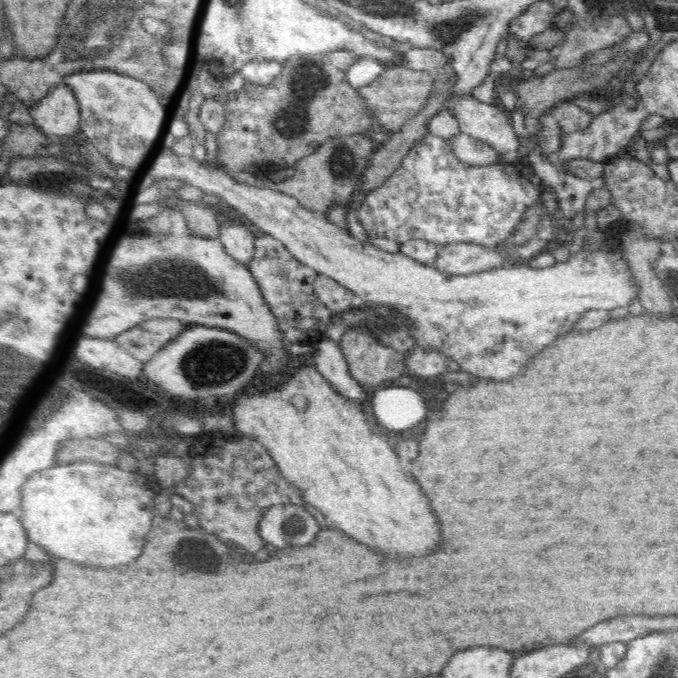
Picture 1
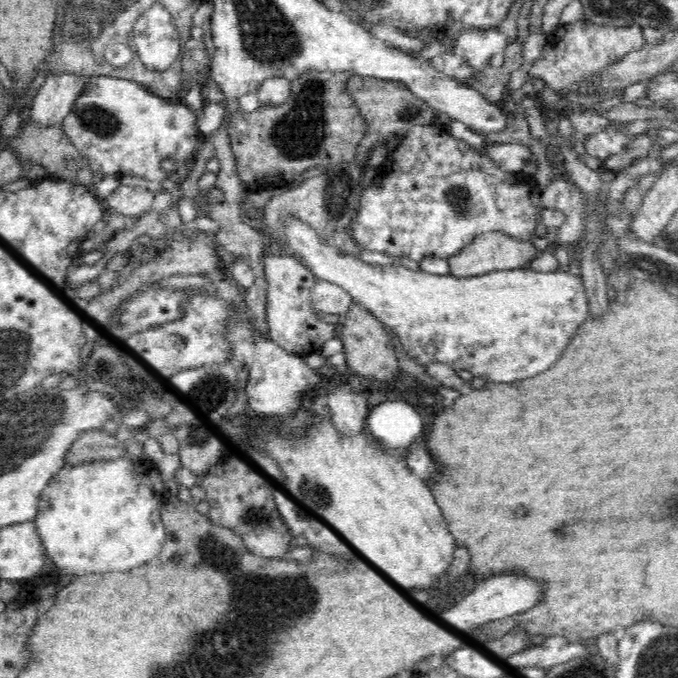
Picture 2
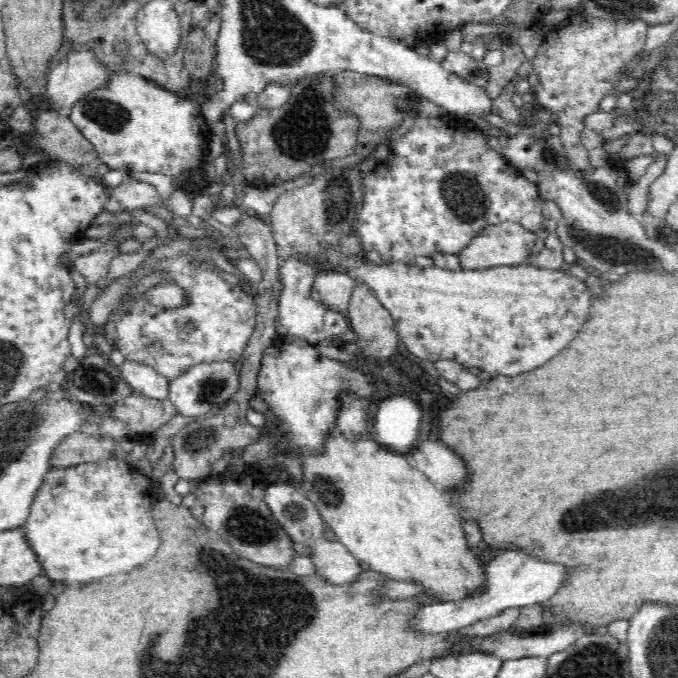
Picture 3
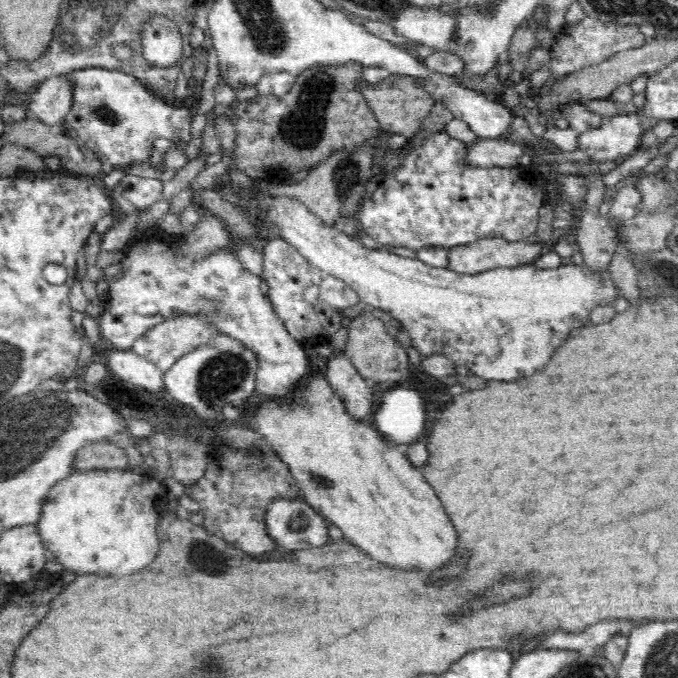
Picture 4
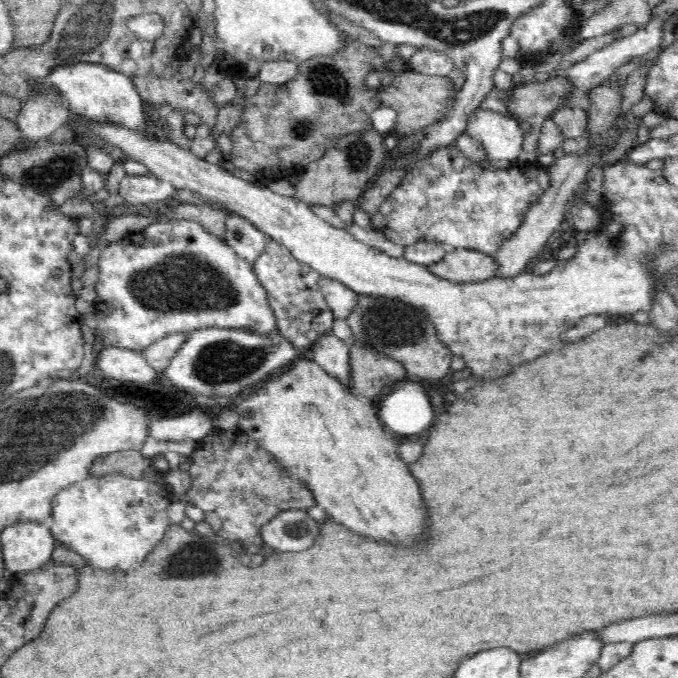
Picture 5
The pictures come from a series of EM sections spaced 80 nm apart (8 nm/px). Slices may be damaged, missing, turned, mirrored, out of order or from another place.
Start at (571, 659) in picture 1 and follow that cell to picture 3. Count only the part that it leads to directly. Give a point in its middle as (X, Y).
(519, 677)

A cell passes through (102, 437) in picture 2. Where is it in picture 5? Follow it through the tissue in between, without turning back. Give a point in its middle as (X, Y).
(131, 463)

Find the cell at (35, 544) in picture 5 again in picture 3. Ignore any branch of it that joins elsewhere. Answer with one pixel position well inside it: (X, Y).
(7, 556)

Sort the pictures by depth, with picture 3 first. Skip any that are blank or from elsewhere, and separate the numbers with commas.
3, 2, 4, 1, 5

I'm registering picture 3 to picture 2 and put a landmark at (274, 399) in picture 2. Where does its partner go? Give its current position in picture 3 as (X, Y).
(283, 387)

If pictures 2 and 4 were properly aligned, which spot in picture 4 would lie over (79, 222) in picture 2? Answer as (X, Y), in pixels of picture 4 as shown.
(88, 211)

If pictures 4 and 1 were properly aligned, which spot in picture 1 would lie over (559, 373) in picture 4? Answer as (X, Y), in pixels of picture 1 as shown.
(556, 372)

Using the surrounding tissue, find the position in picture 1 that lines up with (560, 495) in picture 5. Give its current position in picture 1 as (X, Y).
(558, 494)

